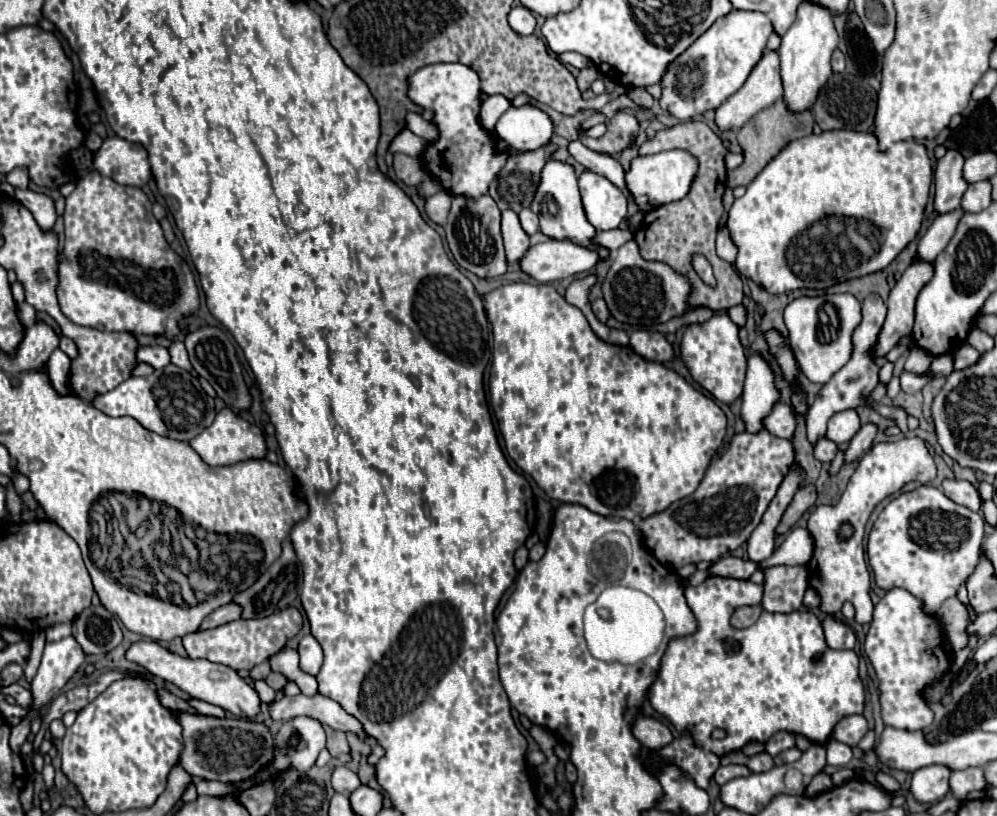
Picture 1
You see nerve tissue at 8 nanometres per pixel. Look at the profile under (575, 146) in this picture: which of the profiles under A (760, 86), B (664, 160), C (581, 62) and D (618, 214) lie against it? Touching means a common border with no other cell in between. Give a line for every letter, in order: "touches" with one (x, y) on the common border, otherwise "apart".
A: apart
B: touches (626, 187)
C: apart
D: touches (609, 181)

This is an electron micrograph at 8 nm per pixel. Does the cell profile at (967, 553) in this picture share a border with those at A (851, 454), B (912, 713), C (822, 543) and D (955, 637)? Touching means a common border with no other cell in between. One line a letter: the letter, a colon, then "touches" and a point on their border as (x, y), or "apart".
A: apart
B: touches (914, 595)
C: touches (923, 484)
D: touches (943, 602)

